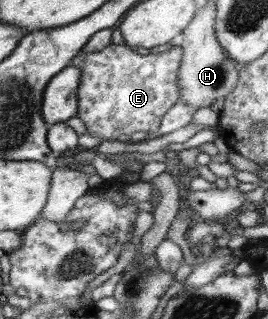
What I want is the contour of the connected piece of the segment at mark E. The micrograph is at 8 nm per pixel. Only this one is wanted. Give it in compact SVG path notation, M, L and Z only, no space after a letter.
M114 43L106 47L89 54L80 52L71 62L71 65L80 68L83 74L78 88L78 118L82 119L88 132L102 137L102 140L118 140L118 137L127 137L132 132L157 131L163 116L179 100L177 78L183 59L182 46L174 45L165 52L149 54L139 54L126 45Z

